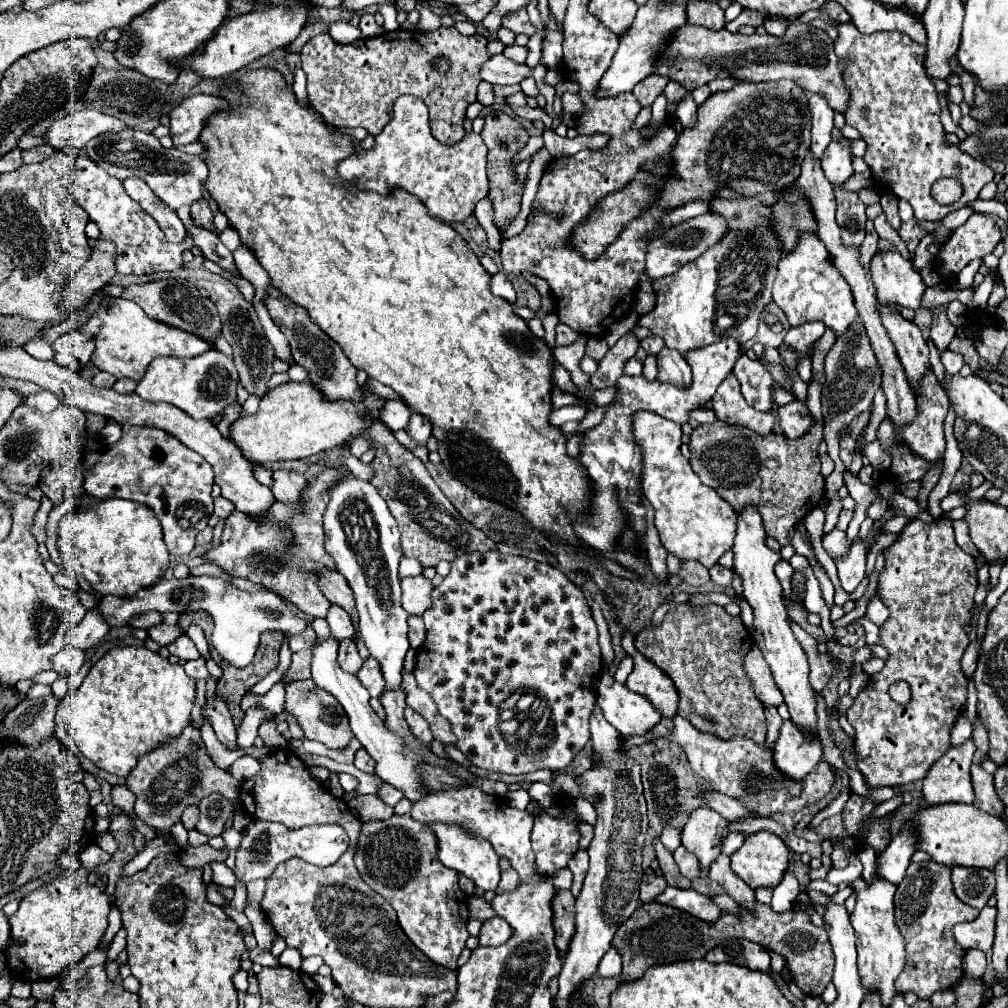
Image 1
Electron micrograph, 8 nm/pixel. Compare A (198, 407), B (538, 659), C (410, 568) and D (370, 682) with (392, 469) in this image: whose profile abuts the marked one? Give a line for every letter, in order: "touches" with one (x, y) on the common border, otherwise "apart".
A: apart
B: touches (471, 552)
C: touches (415, 559)
D: apart

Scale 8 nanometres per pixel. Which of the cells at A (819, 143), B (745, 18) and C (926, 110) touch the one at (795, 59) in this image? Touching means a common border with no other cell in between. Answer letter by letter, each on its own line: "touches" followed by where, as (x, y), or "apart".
A: touches (825, 100)
B: touches (731, 31)
C: touches (847, 89)

